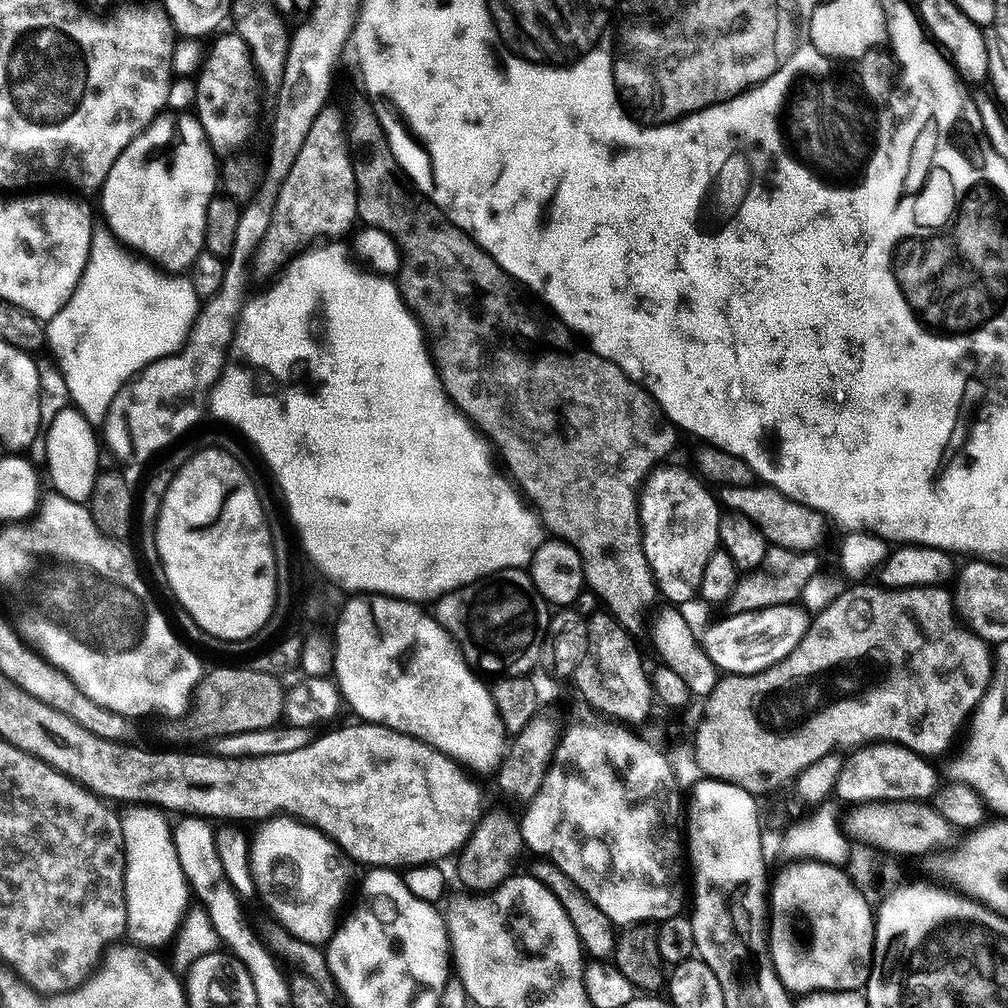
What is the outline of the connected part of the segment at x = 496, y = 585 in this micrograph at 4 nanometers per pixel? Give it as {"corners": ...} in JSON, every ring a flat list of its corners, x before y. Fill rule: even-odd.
{"corners":[[501,566,469,580,461,580,458,586,445,588,442,595,435,597,435,604,435,619,443,622,444,627,449,628,461,644,466,646,468,659,475,662,477,669,485,673,499,674,514,672,518,668,531,669,539,665,542,650,546,650,546,638,552,629,554,604,546,598,546,594,542,594,542,590,538,590,527,567]]}

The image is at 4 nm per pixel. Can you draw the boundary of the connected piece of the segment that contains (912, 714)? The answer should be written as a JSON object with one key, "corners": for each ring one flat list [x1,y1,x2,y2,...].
{"corners":[[860,582,849,592,844,592,835,597,831,603,826,605,826,607,820,610,815,618,808,625,808,632,802,638,802,642,794,650,790,650,790,654,786,654,781,661,774,662,773,665,763,667,762,670,757,671,729,671,723,673,720,676,721,680,717,682,716,685,712,684,708,689,708,697,706,698,706,706,702,706,702,718,698,718,698,730,692,738,692,745,690,747,690,759,692,758,692,764,696,767,695,775,697,777,709,776,712,780,725,780,731,784,737,784,742,790,746,790,754,798,760,797,763,792,770,790,770,786,778,778,784,778,786,780,793,781,798,774,803,771,804,768,810,766,819,765,819,760,831,750,835,744,852,744,851,746,860,746,865,742,895,742,901,744,902,747,910,749,912,752,918,753,919,756,925,758,933,758,939,752,944,751,952,742,952,738,955,736,956,731,963,729,965,727,966,721,971,717,972,713,976,709,976,705,980,703,981,698,984,696,985,689,988,688,989,681,992,680,992,673,994,671,994,656,990,651,989,645,984,643,982,638,978,638,969,632,964,626,958,621,956,614,954,613,954,596,947,587,937,586,934,588,885,588,883,586,875,586,876,588,871,588,871,583]]}

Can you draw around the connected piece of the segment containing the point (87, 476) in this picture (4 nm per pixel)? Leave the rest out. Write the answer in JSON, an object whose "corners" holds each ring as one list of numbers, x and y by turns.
{"corners":[[74,406,64,407,46,426,46,460,48,482,60,494,75,501,89,501,93,485,100,473,100,451,97,448,95,427]]}

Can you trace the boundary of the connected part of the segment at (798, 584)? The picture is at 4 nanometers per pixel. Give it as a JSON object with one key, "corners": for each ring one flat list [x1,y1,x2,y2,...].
{"corners":[[779,542,773,543,772,549,762,562,752,569,741,572,740,579,726,588,726,596,720,598,720,604,710,604,714,610,702,610,706,614,692,616,692,621,700,632,714,630,725,623,749,613,763,613,779,604,795,604,801,599,806,584,821,571,819,555,816,552,795,552]]}

